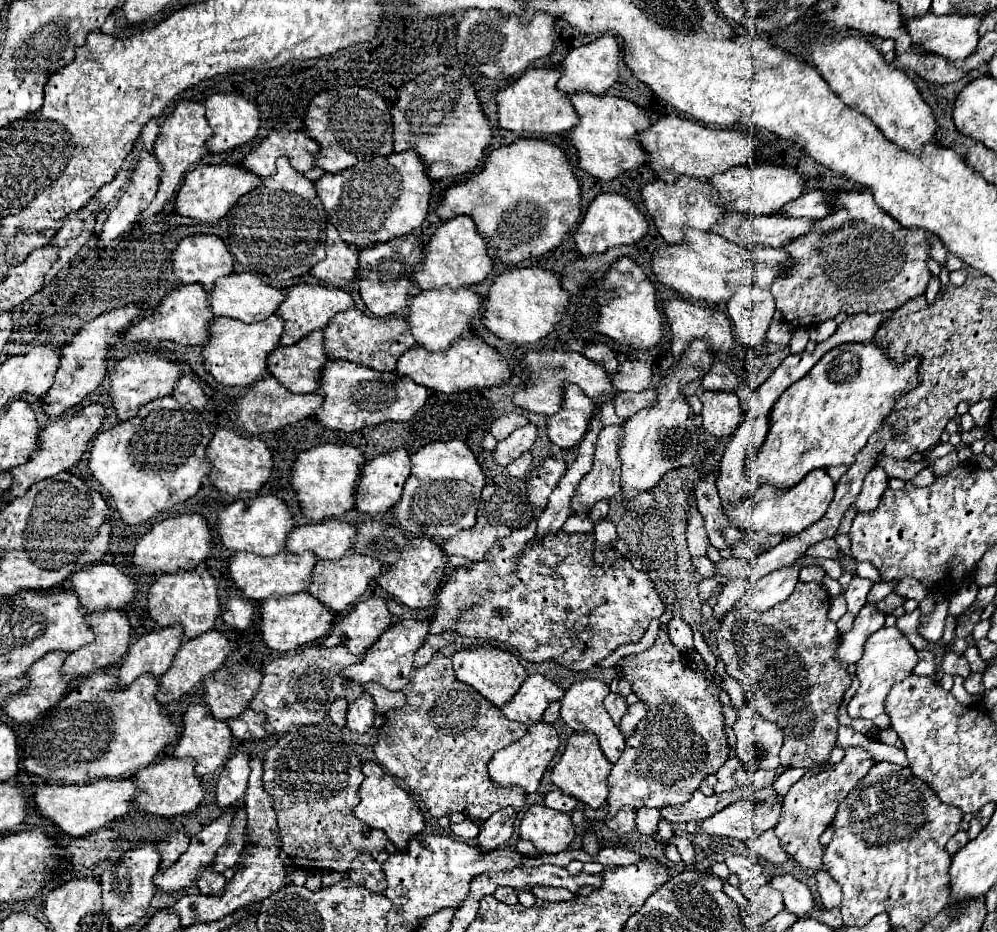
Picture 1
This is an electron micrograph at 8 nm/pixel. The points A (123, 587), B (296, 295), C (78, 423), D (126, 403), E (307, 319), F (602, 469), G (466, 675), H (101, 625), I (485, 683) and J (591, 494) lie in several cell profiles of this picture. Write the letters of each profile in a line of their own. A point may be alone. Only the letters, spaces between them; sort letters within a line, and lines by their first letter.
A
B E
C
D
F J
G I
H

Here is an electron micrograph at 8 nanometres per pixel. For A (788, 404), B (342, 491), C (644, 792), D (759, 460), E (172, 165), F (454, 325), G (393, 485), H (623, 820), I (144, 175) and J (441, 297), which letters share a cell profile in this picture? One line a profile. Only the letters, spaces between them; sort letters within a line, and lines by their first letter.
A D
B
C
E
F J
G
H
I

